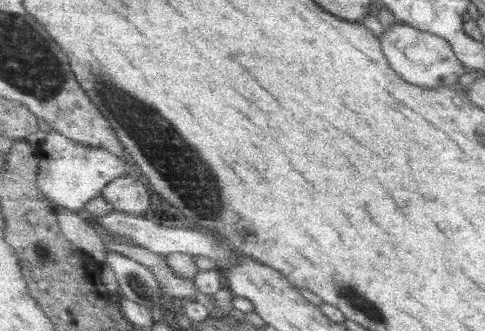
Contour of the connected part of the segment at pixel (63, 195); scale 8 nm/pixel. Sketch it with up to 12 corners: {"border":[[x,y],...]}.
{"border":[[58,131],[38,143],[39,190],[74,212],[129,162]]}

